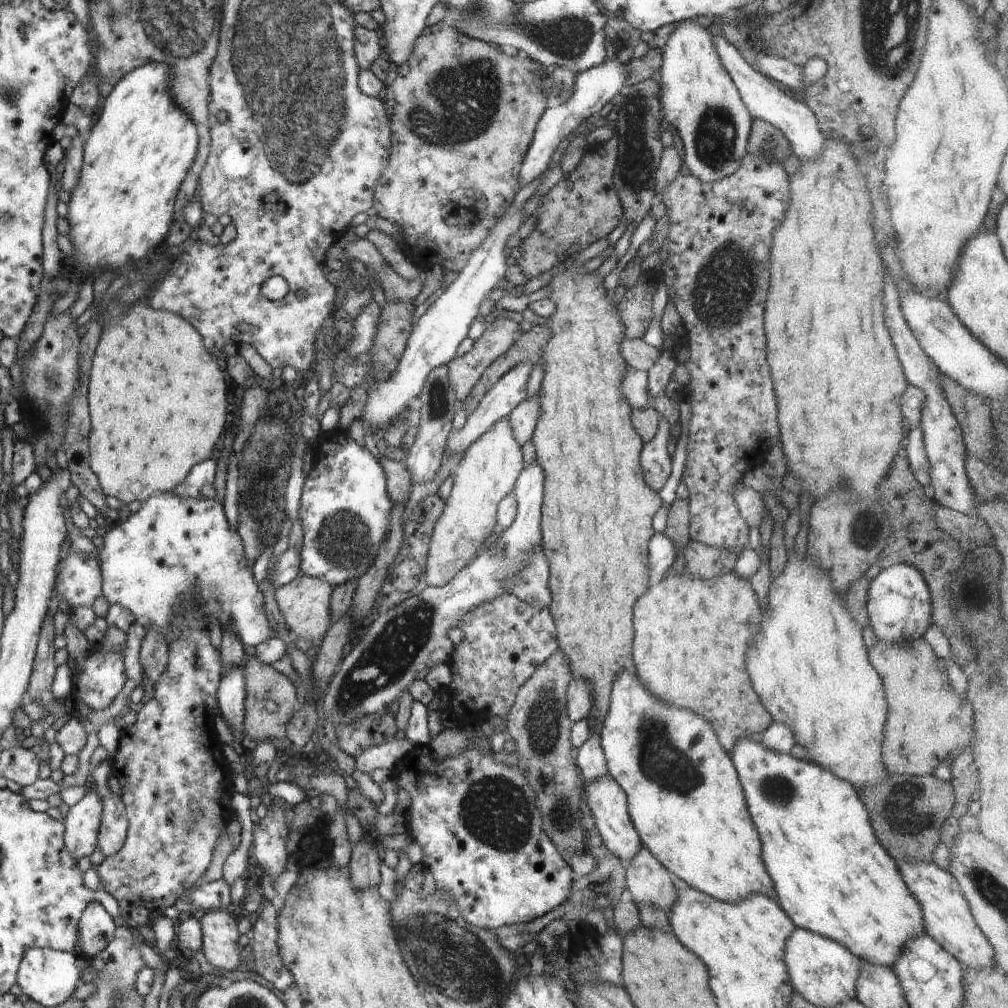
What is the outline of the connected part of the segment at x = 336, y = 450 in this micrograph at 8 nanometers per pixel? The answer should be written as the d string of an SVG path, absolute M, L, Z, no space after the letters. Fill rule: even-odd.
M337 426L336 430L332 429L321 434L316 444L325 458L314 460L314 467L303 482L300 508L298 508L298 518L304 530L300 569L306 576L324 578L332 588L336 589L350 580L357 582L372 566L378 554L378 546L382 544L382 540L386 540L390 526L390 512L394 508L394 503L388 496L384 469L370 451L357 444L348 432L340 432Z

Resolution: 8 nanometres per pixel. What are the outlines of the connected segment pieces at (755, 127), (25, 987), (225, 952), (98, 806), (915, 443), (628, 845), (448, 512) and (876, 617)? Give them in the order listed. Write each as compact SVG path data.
M754 118L751 125L747 153L766 158L770 164L778 162L780 166L784 166L787 158L793 153L786 136L776 126L760 118Z
M34 947L25 953L21 969L18 970L19 992L26 994L34 1002L42 1003L42 1006L58 1006L74 994L76 984L88 966L90 960L78 958L76 954Z
M212 910L199 918L202 929L204 953L208 964L213 969L236 970L240 966L240 952L238 946L238 919L222 910Z
M92 790L79 802L70 806L68 814L63 818L63 822L66 823L64 839L74 858L90 856L96 850L96 844L100 844L100 833L96 830L101 826L104 806L101 795Z
M921 426L909 429L906 435L905 449L914 478L923 487L930 485L930 464L925 451Z
M609 775L600 778L598 782L590 782L590 784L583 782L582 786L585 790L585 800L592 812L596 828L604 841L604 846L606 846L616 858L620 860L632 860L632 858L642 850L643 843L630 820L624 790L622 790L622 788L618 786L618 783Z
M508 417L496 422L463 454L453 473L453 485L444 510L436 521L426 562L428 587L446 586L462 568L468 566L482 550L497 523L498 503L512 492L518 475L524 468L520 444L512 434Z
M894 564L871 580L867 613L869 626L878 640L920 640L931 623L931 592L922 573L911 564Z

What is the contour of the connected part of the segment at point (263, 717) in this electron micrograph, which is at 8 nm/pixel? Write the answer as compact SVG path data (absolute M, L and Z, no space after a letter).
M251 652L243 669L246 680L243 728L248 745L282 739L286 734L286 724L294 714L294 704L297 703L295 686L286 675L279 673L271 664L262 664L258 656Z

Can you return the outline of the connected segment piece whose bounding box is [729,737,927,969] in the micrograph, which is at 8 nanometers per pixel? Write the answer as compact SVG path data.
M754 737L740 738L734 744L734 748L732 748L729 755L737 770L742 790L744 790L748 812L754 822L754 826L756 826L760 842L762 842L762 860L764 866L766 866L766 872L772 878L774 891L778 898L777 902L786 913L786 916L790 917L790 920L796 927L810 930L814 934L821 934L822 936L826 936L826 938L830 938L830 940L835 940L864 962L870 962L870 964L876 964L876 966L887 966L893 969L898 954L902 954L902 950L906 950L906 942L910 942L912 938L918 938L918 936L927 934L926 922L924 922L922 908L920 908L918 900L914 898L914 894L908 890L906 882L900 876L899 866L888 852L882 848L880 842L878 842L868 811L864 804L862 804L857 790L854 790L854 786L850 782L836 778L834 774L830 774L828 770L824 770L824 768L808 759L800 760L790 754L780 754L780 752L768 750L768 748L764 748L760 744L760 741Z

